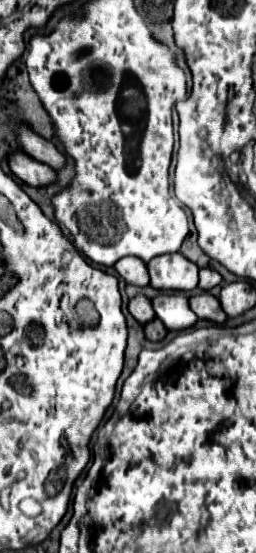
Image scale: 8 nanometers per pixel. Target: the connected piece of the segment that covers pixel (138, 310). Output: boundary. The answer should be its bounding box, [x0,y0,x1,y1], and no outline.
[128,294,156,324]

